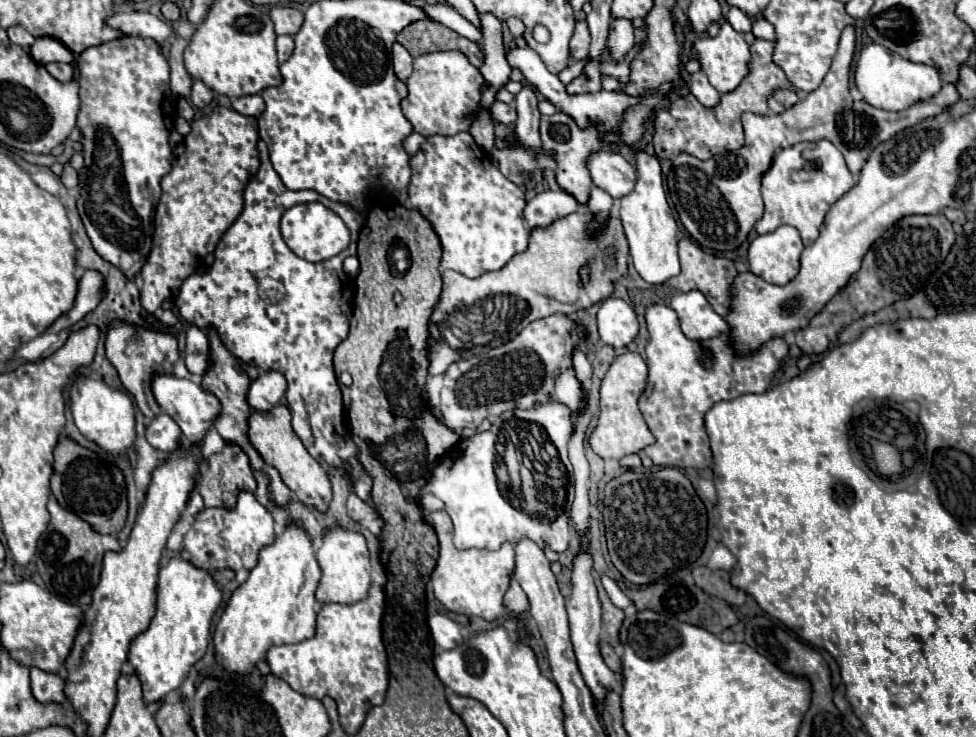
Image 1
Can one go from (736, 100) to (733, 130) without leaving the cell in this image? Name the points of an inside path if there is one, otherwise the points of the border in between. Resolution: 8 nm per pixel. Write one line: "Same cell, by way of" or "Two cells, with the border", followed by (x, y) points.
Same cell, by way of (737, 115)

